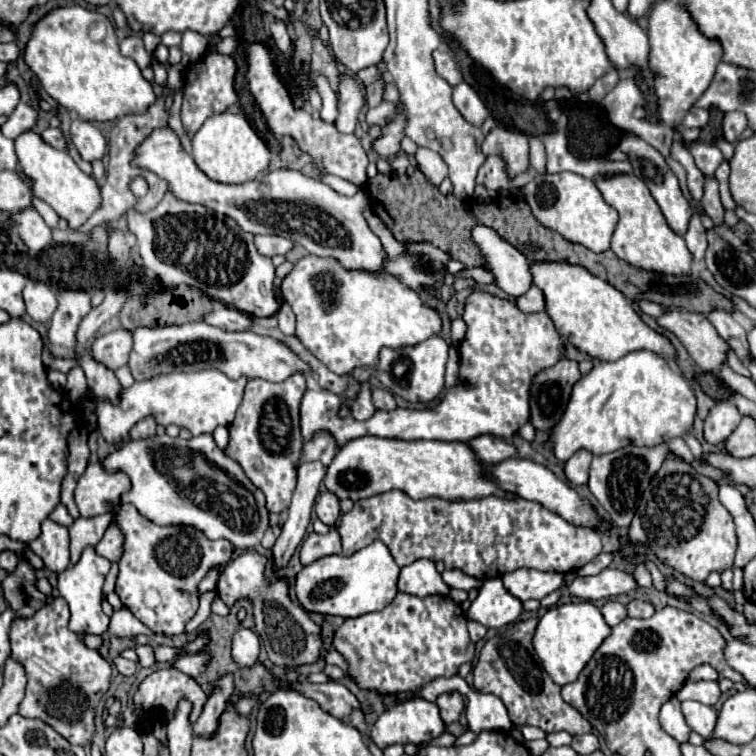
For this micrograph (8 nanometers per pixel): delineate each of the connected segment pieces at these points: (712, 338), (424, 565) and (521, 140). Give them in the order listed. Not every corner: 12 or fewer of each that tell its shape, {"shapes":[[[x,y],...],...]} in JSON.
{"shapes":[[[665,309],[671,331],[703,371],[717,371],[727,343],[701,313]],[[429,559],[401,569],[399,591],[449,595]],[[495,127],[485,155],[501,155],[511,175],[529,169],[527,135]]]}

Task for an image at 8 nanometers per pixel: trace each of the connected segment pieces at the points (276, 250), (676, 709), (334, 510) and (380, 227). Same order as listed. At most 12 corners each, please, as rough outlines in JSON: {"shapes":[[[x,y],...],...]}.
{"shapes":[[[257,235],[261,255],[285,255],[295,243],[277,235]],[[677,697],[661,707],[659,721],[679,743],[689,741],[691,729],[683,719]],[[321,493],[315,513],[325,525],[335,527],[341,511],[333,493]],[[371,211],[367,225],[381,239],[391,259],[405,253],[405,245]]]}

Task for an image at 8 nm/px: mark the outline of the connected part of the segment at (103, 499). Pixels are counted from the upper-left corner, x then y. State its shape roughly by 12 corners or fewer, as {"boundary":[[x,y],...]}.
{"boundary":[[87,465],[75,487],[81,517],[107,513],[131,489],[125,473]]}

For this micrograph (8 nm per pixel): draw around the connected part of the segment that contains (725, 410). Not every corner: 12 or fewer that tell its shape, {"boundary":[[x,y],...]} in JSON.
{"boundary":[[731,399],[717,401],[705,419],[713,445],[737,429],[741,413]]}

